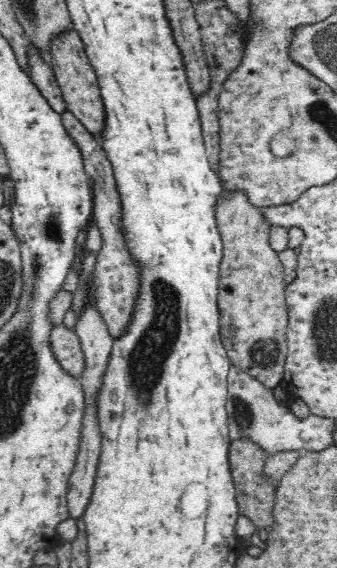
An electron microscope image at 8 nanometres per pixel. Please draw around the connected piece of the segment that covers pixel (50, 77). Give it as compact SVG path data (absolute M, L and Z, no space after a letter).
M31 46L29 50L29 72L32 83L37 87L37 90L48 101L48 104L60 115L68 111L65 103L65 98L62 97L62 90L58 86L56 76L52 66L45 63L36 51L36 48Z

